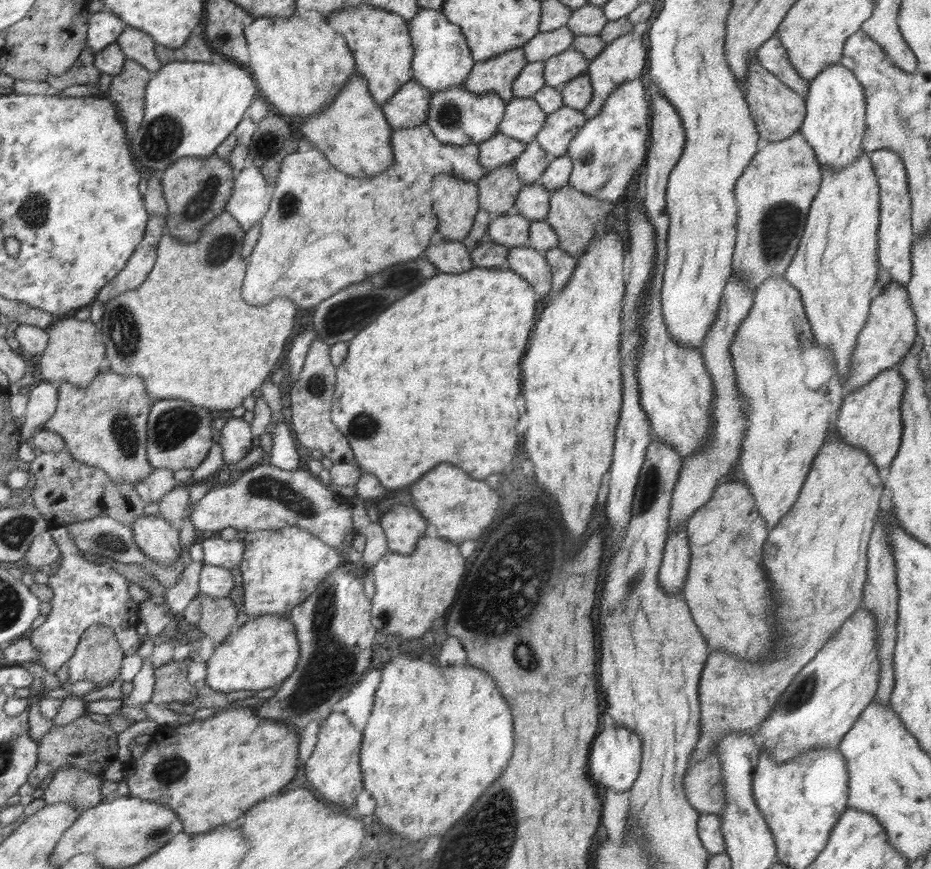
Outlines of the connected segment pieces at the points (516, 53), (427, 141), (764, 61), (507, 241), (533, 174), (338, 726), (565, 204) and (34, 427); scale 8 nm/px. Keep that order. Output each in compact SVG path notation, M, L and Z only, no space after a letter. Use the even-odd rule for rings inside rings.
M513 48L505 55L492 60L476 62L472 72L463 84L470 92L490 94L495 92L506 102L513 99L513 84L528 64L524 48Z
M426 123L413 126L412 128L397 129L392 141L398 161L396 166L402 168L402 176L406 176L406 180L410 180L410 182L418 174L424 174L426 172L432 176L454 175L459 179L478 183L489 172L479 162L480 149L477 144L462 147L453 144L444 144L433 135L432 129Z
M773 35L757 50L758 62L771 72L780 82L786 84L798 94L809 88L806 78L801 78L794 70L787 56L787 50L782 46L777 35Z
M504 213L493 217L488 225L486 236L495 243L508 248L526 247L531 221L521 214Z
M534 140L527 143L525 151L513 160L512 165L523 184L533 183L542 176L552 159Z
M343 709L335 710L332 715L320 724L318 742L306 762L305 771L308 782L316 788L320 800L326 800L334 807L348 808L354 804L362 792L361 764L358 764L362 734L352 726Z
M564 183L564 186L560 186L551 193L545 221L556 231L558 247L577 259L589 250L592 240L599 233L598 228L602 227L607 214L614 206L615 203L612 201L594 198Z
M34 383L28 393L28 403L24 411L25 422L20 427L22 441L30 438L38 430L44 428L46 422L57 409L58 394L55 385Z

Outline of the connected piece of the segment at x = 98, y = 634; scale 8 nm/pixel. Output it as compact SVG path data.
M104 625L88 628L68 662L67 685L90 680L100 683L119 678L124 653L113 629Z

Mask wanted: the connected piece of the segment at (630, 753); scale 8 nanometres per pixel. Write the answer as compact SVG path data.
M607 723L602 734L598 736L593 746L592 759L590 760L590 772L596 783L602 786L602 790L610 792L628 792L636 782L641 770L641 758L644 742L638 737L638 733L629 729L620 728L618 725Z

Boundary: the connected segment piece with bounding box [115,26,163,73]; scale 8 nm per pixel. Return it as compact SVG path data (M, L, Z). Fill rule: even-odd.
M126 26L115 41L120 45L122 53L128 60L133 59L152 73L162 68L163 64L155 54L156 42L147 32Z

